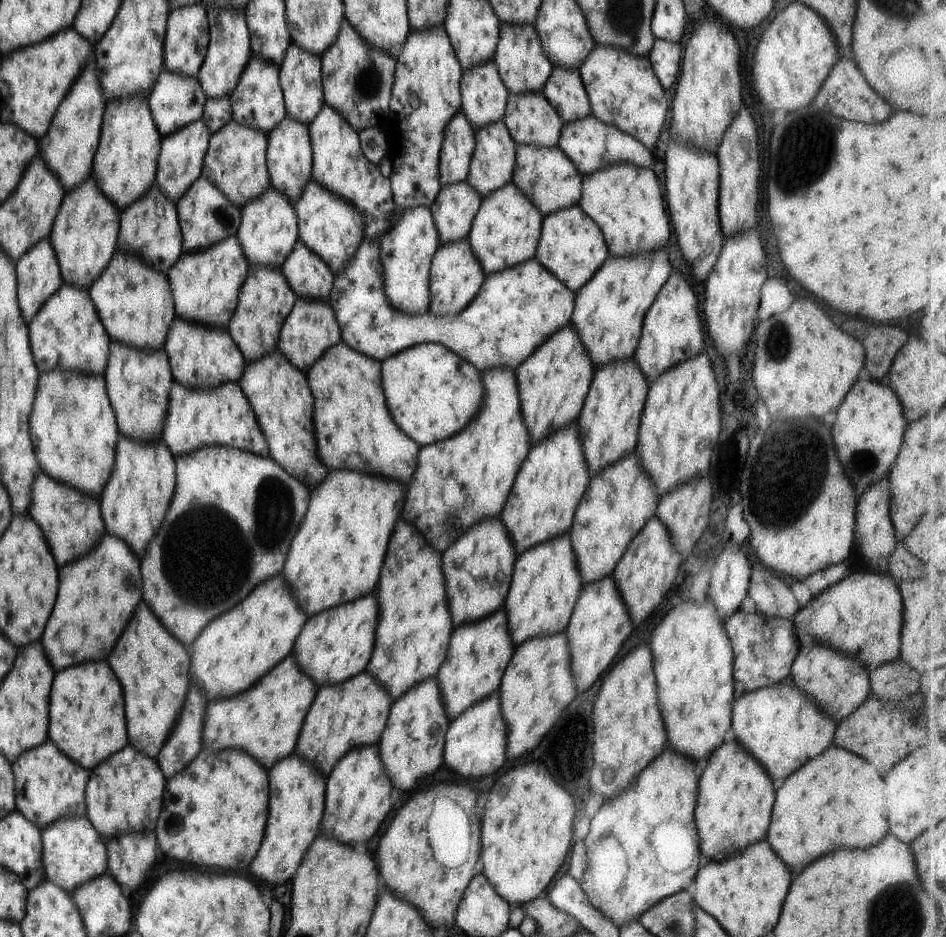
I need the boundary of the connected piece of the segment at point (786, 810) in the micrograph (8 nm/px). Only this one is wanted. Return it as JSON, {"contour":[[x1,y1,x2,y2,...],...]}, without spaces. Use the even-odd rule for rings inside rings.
{"contour":[[830,746,820,756,808,760,802,768,792,772,776,792,768,842,788,866,806,868,812,860,836,848,864,848,876,844,886,830,884,780,876,766,854,752]]}

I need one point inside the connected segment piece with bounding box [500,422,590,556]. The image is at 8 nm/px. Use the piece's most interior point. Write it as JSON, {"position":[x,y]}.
{"position":[555,475]}

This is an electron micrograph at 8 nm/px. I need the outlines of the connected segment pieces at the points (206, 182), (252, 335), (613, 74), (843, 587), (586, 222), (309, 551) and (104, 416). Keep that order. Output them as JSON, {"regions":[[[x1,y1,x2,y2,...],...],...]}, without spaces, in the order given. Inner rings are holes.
{"regions":[[[201,173,198,180,188,188,188,192,184,192,176,208,182,231,182,254,194,254,198,250,210,248,220,240,236,235,240,228,241,208,232,204,226,198,226,193,204,173]],[[250,265,248,276,240,288,238,306,228,326,228,332,242,352,245,364,250,364,277,348,282,325,292,312,296,299,296,293,287,283,281,267]],[[595,44,590,56,579,68,582,84,588,93,592,116,612,124,622,132,634,136,648,148,658,142,662,126,668,118,668,98,658,80,648,56,634,56,622,48]],[[861,565,847,573,834,586,812,597,805,607,794,614,793,621,802,640,832,645,838,652,854,656,858,662,862,662,862,668,870,671,878,668,878,664,890,664,899,656,902,610,902,594,898,581,890,573,874,572],[824,604,832,604,832,608,838,612,838,622,834,624,834,628,828,628,828,618,822,618,828,612,816,612]],[[574,204,570,208,560,208,558,212,550,212,543,218,535,259,561,280,562,284,566,284,573,293,598,272,598,268,606,262,609,255,610,250,602,230,579,204]],[[350,470,328,472,326,480,312,490,308,512,284,564,284,576,308,614,374,590,402,504,404,486,400,482]],[[60,368,42,372,38,378,38,400,34,400,34,420,30,420,30,428,34,428,34,444,38,444,38,462,46,474,90,494,102,492,112,472,114,448,118,438,118,424,114,410,110,408,106,380,102,374,90,376]]]}

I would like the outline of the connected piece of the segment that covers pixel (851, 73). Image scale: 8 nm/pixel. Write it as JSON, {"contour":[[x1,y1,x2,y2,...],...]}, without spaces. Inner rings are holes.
{"contour":[[844,56,839,57,829,76,822,83,818,96,816,96,816,108,824,110,824,112,832,112,832,116,840,116,846,120,856,120,856,122,866,122,866,124,882,122,892,114,892,106,878,92,874,92,870,88,870,84,866,82,856,61]]}

